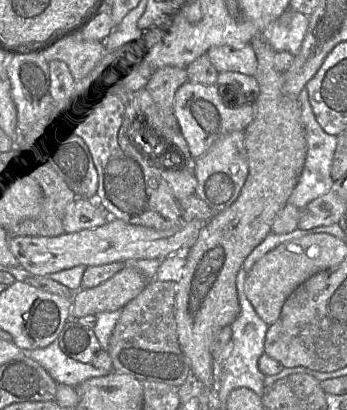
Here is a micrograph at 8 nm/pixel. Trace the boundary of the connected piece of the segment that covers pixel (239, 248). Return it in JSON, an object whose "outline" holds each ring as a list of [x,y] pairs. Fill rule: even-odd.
{"outline":[[[264,35],[256,36],[251,42],[257,57],[257,69],[254,75],[259,85],[259,93],[253,105],[255,114],[252,122],[244,130],[245,148],[248,157],[248,177],[235,202],[225,210],[216,213],[201,229],[198,238],[185,253],[186,264],[177,283],[175,296],[175,321],[180,346],[190,362],[191,372],[205,389],[214,393],[214,358],[211,345],[219,331],[232,325],[240,313],[236,278],[247,256],[271,233],[272,224],[288,203],[289,198],[301,176],[306,154],[307,141],[301,119],[301,107],[298,99],[291,99],[282,92],[282,73],[275,67],[275,50]]]}

